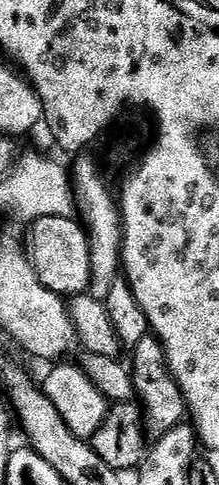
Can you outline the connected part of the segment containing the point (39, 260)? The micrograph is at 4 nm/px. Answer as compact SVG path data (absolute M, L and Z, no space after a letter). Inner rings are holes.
M43 217L31 222L29 229L32 230L26 238L26 252L37 279L64 299L85 292L92 280L92 268L88 237L83 224L72 217Z

